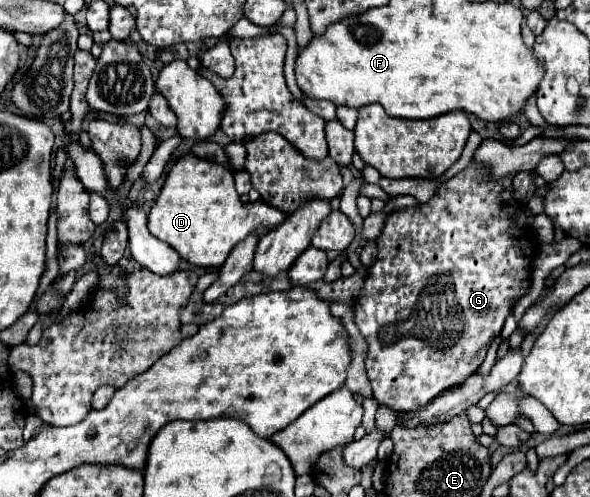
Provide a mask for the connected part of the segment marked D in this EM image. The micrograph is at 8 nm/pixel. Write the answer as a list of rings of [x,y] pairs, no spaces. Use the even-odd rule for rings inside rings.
[[[193,154],[181,156],[181,160],[169,170],[161,194],[147,216],[149,232],[155,238],[167,242],[183,260],[203,268],[219,268],[239,242],[251,234],[263,238],[267,232],[283,224],[285,218],[287,216],[281,210],[263,200],[241,202],[235,190],[233,172],[227,166]]]

